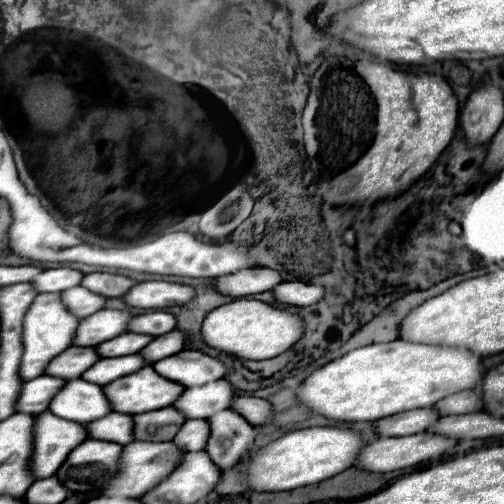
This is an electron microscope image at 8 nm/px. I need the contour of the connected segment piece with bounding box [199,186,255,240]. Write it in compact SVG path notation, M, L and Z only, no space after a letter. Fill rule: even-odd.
M235 186L223 198L219 198L211 208L201 216L199 230L207 238L225 238L229 236L253 210L253 198L241 188Z

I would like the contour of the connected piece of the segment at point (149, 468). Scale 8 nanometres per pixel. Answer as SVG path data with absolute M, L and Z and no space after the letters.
M135 440L123 446L121 462L119 462L119 478L103 488L105 496L125 496L125 498L141 498L151 492L151 488L159 486L178 465L182 452L177 450L173 442L141 442Z

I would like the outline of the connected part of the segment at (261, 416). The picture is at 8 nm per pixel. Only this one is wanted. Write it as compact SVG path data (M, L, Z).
M237 396L233 400L231 408L235 408L239 414L243 414L253 426L267 424L273 416L271 404L263 398L255 398L255 396Z

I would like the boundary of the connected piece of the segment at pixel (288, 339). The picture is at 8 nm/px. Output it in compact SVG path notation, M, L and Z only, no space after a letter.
M237 298L229 304L223 304L213 312L209 312L207 318L203 320L203 340L207 346L247 360L275 358L285 350L293 348L301 338L303 338L303 320L299 314L249 298Z

